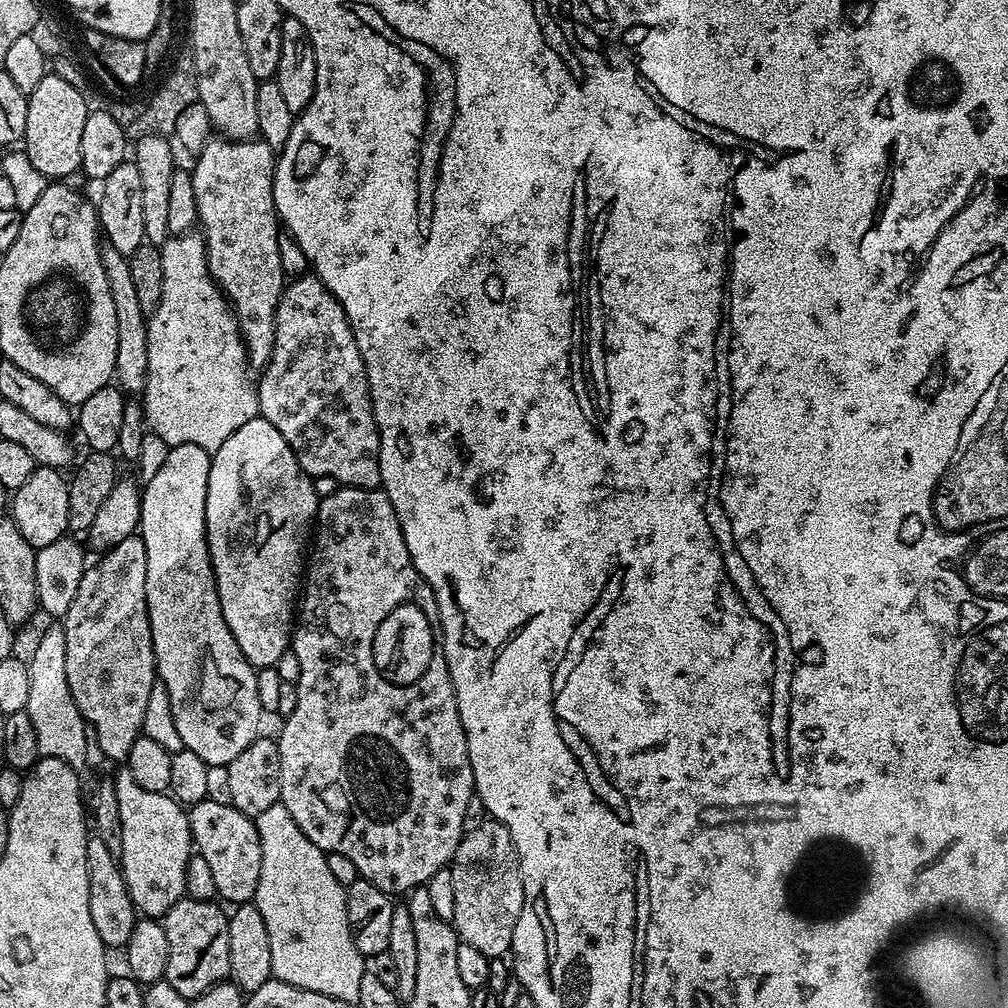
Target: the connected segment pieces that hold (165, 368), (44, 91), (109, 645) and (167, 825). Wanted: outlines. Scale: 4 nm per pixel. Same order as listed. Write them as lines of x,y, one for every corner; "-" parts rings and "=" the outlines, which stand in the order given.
195,231
185,232
183,236
169,235
168,239
159,245
159,250
162,258
162,298
158,302
158,310
154,310
148,316
148,333
146,334
146,366
148,369
142,393
144,419
151,435
153,432
164,443
164,446
182,446
183,444
202,446
202,450
211,454
218,450
218,446
222,446
222,442
226,442
226,438
230,438
230,434
234,434
234,430
238,430
238,426
246,426
246,422
250,422
255,416
260,415
260,403
256,393
257,385
254,383
254,376
252,380
251,374
253,375
253,373
250,371
248,362
248,348
244,345
244,335
240,333
240,323
236,320
232,305
228,303
227,296
217,286
215,278
208,269
203,235
197,234
=
45,74
42,82
38,82
38,86
34,86
34,90
28,93
28,109
26,110
26,134
22,141
22,150
30,158
30,162
34,166
34,170
38,170
44,176
49,178
68,178
64,176
77,175
80,172
80,163
82,162
82,129
86,127
86,118
89,110
82,100
82,95
78,94
78,90
74,89
70,83
53,74
=
138,534
122,538
118,546
109,548
99,557
97,564
89,563
82,574
82,583
70,610
62,618
66,638
66,682
70,682
70,694
84,715
94,744
104,756
112,760
127,761
130,746
144,730
146,702
150,702
150,690
158,683
156,655
152,645
152,631
146,602
146,546
=
126,770
114,776
122,822
122,854
118,857
124,885
137,913
162,918
186,896
186,866
194,854
188,812
171,795
142,790

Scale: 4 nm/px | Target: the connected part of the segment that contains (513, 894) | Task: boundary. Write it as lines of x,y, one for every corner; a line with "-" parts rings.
488,818
478,830
470,830
460,837
460,845
452,856
454,878
454,925
456,935
474,950
482,950
490,958
509,955
514,938
514,926
524,905
524,887
520,877
520,863
510,830
497,820

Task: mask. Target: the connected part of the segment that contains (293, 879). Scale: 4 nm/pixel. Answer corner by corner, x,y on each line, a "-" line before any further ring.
282,803
255,816
262,842
262,874
258,874
255,906
270,934
270,966
275,979
302,990
358,1005
358,989
366,958
354,946
346,914
347,891
334,878
327,855
290,818

